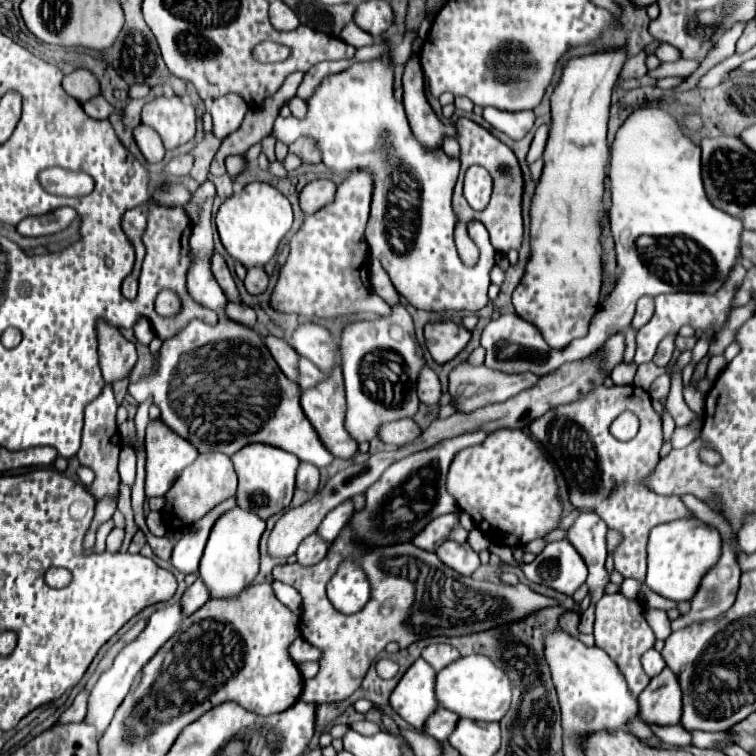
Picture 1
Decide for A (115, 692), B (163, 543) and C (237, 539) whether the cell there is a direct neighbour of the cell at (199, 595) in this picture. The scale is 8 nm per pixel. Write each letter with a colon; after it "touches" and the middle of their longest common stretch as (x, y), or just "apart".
A: touches (181, 608)
B: apart
C: touches (204, 585)

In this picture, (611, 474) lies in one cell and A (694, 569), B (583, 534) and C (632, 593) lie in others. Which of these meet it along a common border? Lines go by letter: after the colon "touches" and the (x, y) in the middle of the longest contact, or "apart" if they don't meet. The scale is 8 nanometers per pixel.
A: touches (649, 536)
B: touches (601, 519)
C: touches (633, 579)

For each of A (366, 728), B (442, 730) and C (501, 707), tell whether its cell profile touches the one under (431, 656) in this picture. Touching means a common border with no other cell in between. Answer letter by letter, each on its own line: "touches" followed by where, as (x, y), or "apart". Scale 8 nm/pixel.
A: apart
B: apart
C: touches (449, 664)

